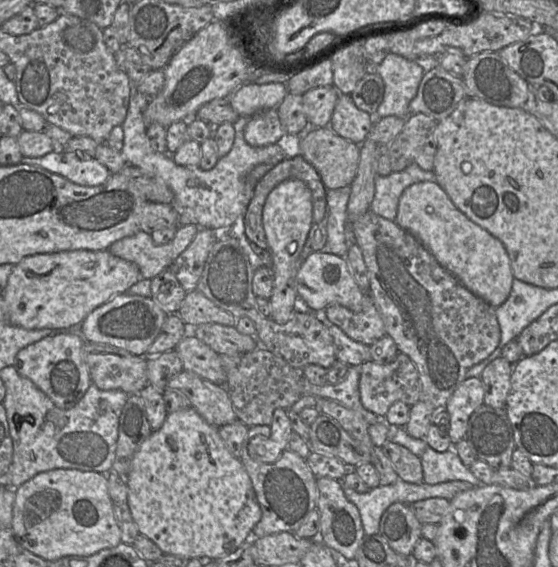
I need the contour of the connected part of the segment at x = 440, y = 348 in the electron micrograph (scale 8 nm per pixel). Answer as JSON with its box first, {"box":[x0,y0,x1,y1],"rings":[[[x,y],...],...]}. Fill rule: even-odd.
{"box":[353,210,501,410],"rings":[[[369,210],[353,223],[353,230],[355,235],[355,244],[358,245],[362,252],[368,272],[370,282],[368,296],[383,321],[386,335],[390,336],[394,340],[398,351],[406,354],[416,365],[421,382],[421,401],[430,404],[434,410],[444,410],[452,394],[467,378],[468,370],[474,365],[487,359],[498,348],[501,340],[501,330],[496,317],[495,308],[469,291],[453,274],[436,261],[433,255],[414,235],[402,229],[395,223],[395,221],[384,219]]]}

